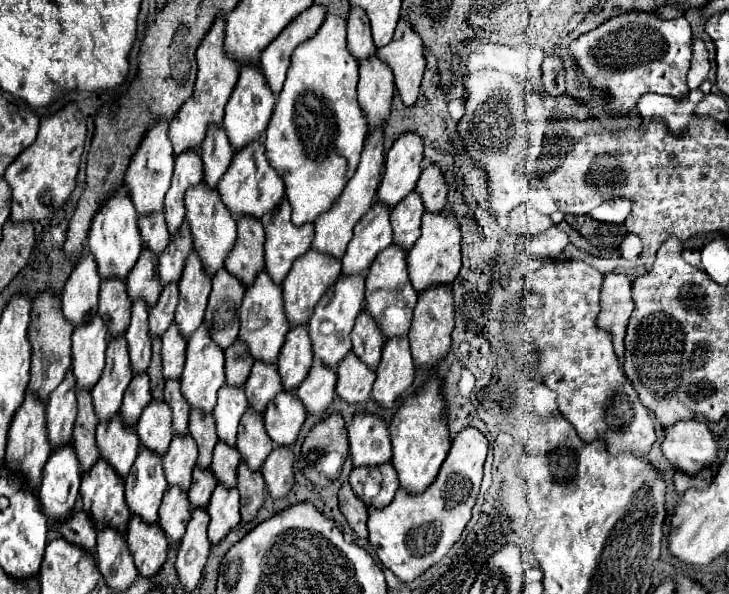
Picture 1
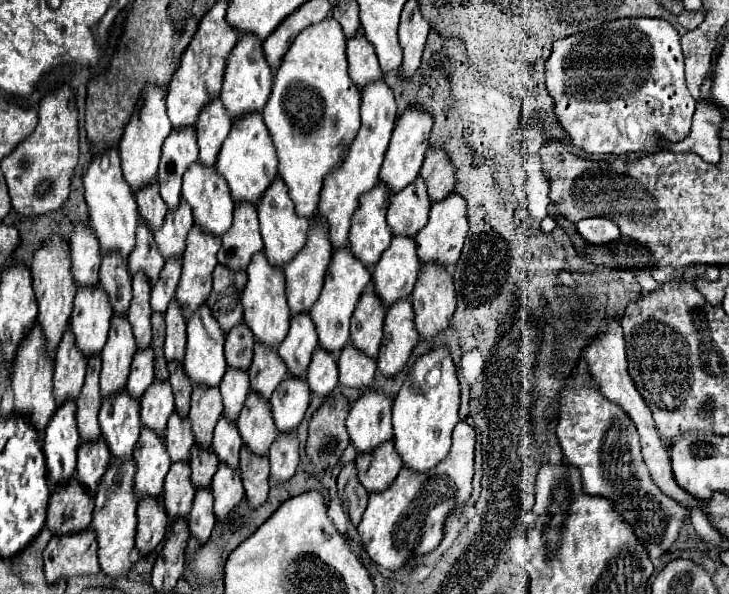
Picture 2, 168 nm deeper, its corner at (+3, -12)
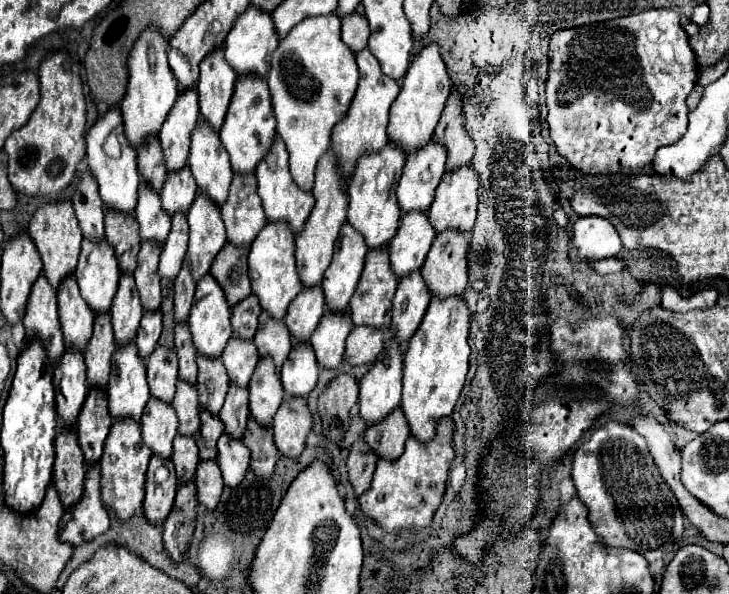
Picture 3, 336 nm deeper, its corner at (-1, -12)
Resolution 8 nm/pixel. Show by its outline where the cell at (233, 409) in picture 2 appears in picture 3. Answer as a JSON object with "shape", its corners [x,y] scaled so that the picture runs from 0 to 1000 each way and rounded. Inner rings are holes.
{"shape":[[[320,564],[314,571],[314,577],[309,581],[303,604],[311,618],[317,641],[339,652],[339,645],[350,625],[350,614],[355,608],[355,591],[347,581],[347,574],[336,574],[336,571],[328,571]]]}

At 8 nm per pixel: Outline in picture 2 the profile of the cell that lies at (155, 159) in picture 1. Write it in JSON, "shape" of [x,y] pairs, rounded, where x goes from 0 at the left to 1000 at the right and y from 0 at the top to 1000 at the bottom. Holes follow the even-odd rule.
{"shape":[[[202,143],[196,150],[196,163],[193,163],[193,177],[188,184],[188,190],[182,194],[182,200],[174,207],[169,234],[163,241],[163,261],[166,261],[166,281],[169,281],[169,295],[171,305],[177,308],[180,322],[188,325],[191,318],[215,308],[215,291],[218,291],[218,271],[221,271],[221,251],[226,234],[232,231],[235,221],[235,204],[229,197],[226,187],[226,167],[224,167],[224,153],[213,143]]]}

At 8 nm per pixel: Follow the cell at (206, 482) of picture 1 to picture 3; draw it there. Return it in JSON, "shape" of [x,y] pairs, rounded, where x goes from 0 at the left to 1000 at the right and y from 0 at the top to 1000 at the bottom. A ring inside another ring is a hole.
{"shape":[[[273,689],[276,719],[267,732],[273,749],[273,769],[276,773],[295,773],[298,769],[298,739],[306,729],[306,715],[300,699],[287,695],[284,689]]]}

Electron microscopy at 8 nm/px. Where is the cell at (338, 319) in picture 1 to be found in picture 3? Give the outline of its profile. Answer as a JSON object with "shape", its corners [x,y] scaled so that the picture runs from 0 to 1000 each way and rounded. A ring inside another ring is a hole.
{"shape":[[[471,375],[465,402],[460,406],[457,439],[449,449],[440,480],[451,520],[476,524],[479,503],[498,456],[503,423],[506,416],[501,412],[495,392],[481,375]]]}

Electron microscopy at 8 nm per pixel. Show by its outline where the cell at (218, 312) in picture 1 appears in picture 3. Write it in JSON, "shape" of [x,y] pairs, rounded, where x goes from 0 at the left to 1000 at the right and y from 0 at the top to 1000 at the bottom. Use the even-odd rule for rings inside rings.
{"shape":[[[311,406],[311,412],[298,426],[287,456],[300,473],[300,480],[306,480],[309,500],[317,517],[331,507],[331,500],[339,500],[344,493],[339,460],[339,423],[342,416],[325,416]]]}

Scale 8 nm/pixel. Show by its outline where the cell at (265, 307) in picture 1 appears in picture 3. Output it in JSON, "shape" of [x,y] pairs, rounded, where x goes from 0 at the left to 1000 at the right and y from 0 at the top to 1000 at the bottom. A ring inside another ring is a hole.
{"shape":[[[391,372],[366,375],[358,386],[358,392],[350,399],[350,406],[344,409],[342,466],[344,466],[344,487],[347,493],[353,493],[358,517],[369,524],[372,534],[388,537],[396,510],[407,500],[407,493],[416,483],[407,463],[407,449],[405,449],[405,396]]]}

